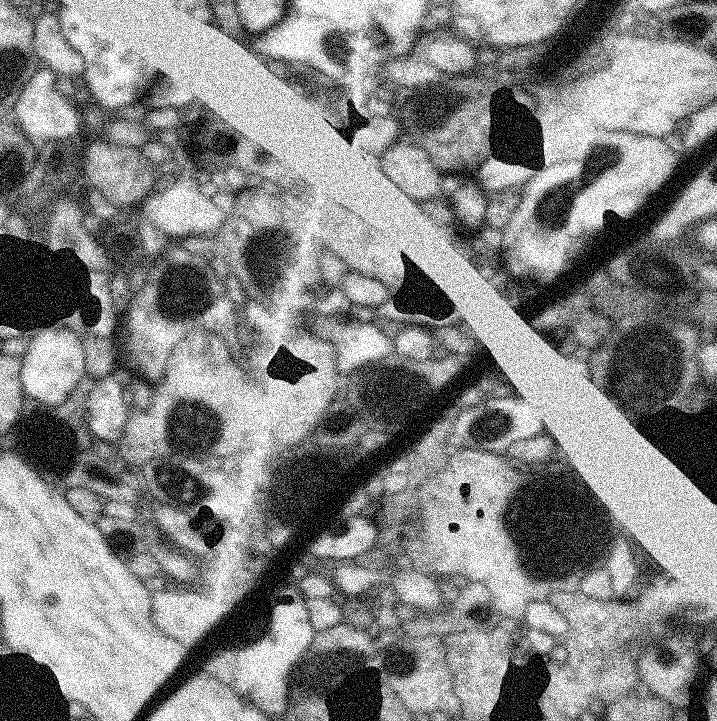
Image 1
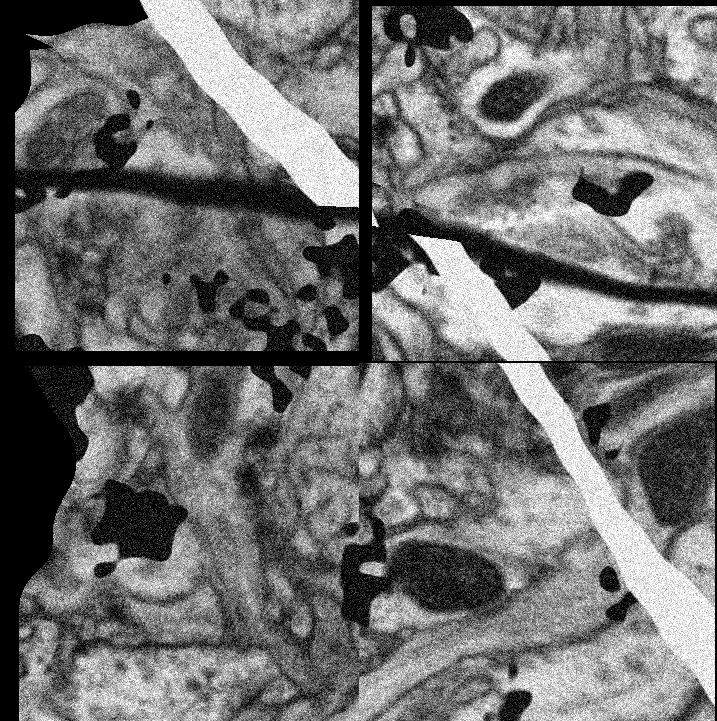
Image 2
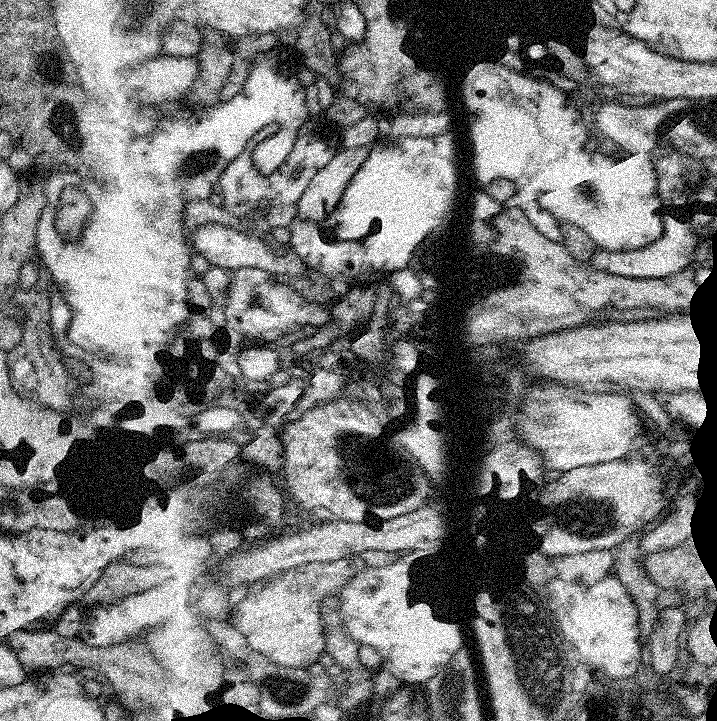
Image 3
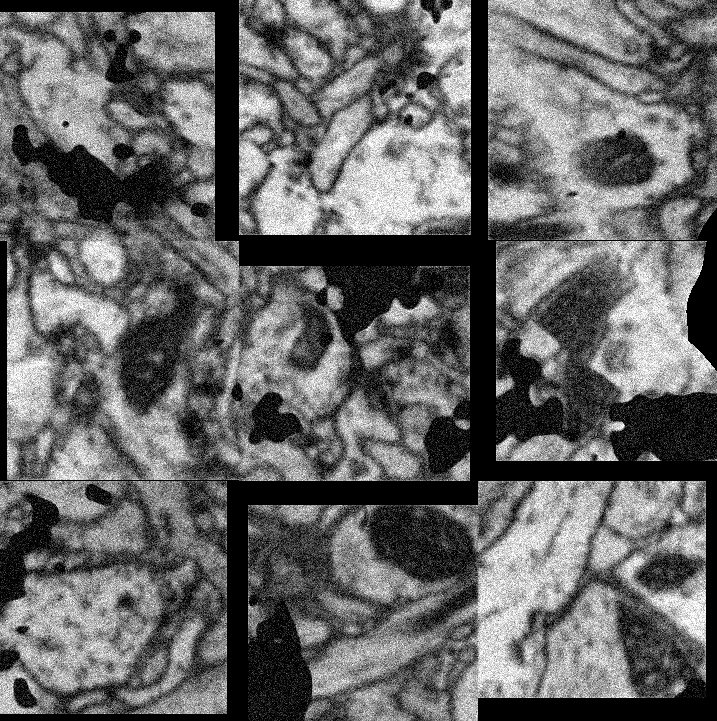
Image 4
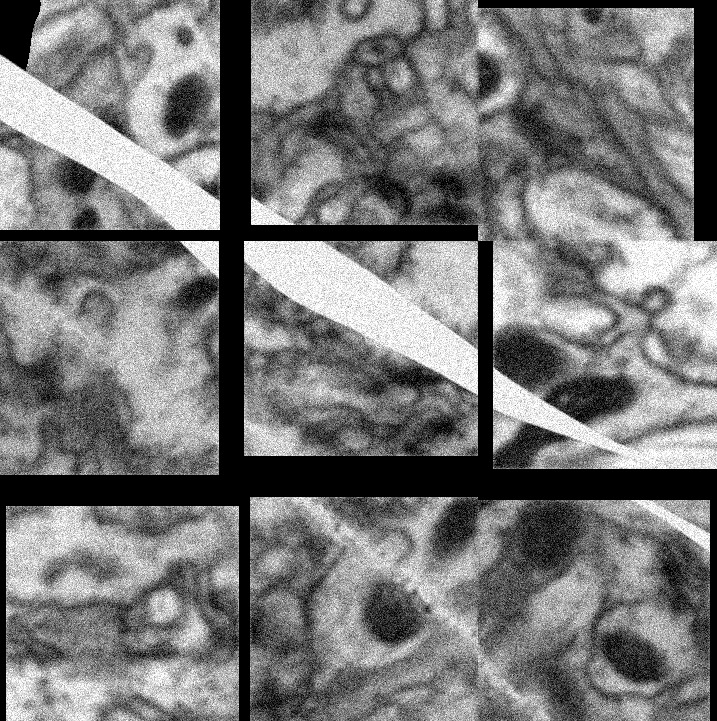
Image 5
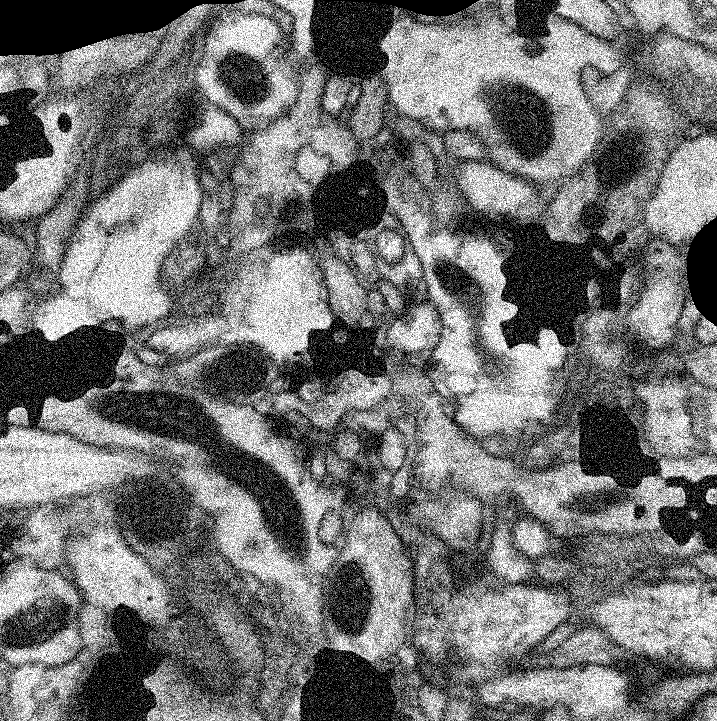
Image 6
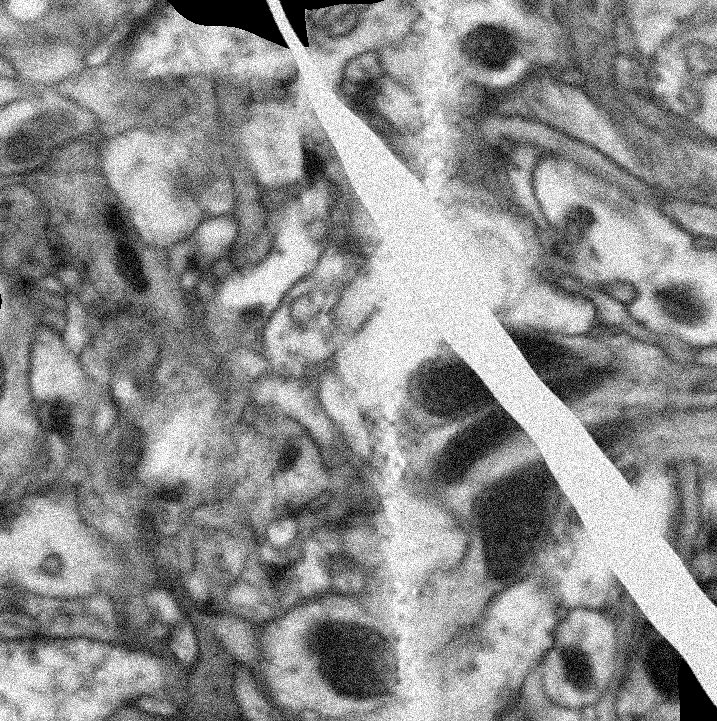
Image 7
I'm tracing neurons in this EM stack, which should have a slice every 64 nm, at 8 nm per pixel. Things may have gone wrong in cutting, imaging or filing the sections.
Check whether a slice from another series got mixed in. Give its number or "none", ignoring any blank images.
1

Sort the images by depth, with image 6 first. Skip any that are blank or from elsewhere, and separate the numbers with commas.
6, 5, 3, 7, 2, 4

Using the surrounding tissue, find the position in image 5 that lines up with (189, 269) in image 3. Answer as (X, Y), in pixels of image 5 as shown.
(209, 370)

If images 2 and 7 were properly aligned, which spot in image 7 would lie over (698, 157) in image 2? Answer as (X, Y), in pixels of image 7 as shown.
(653, 166)

